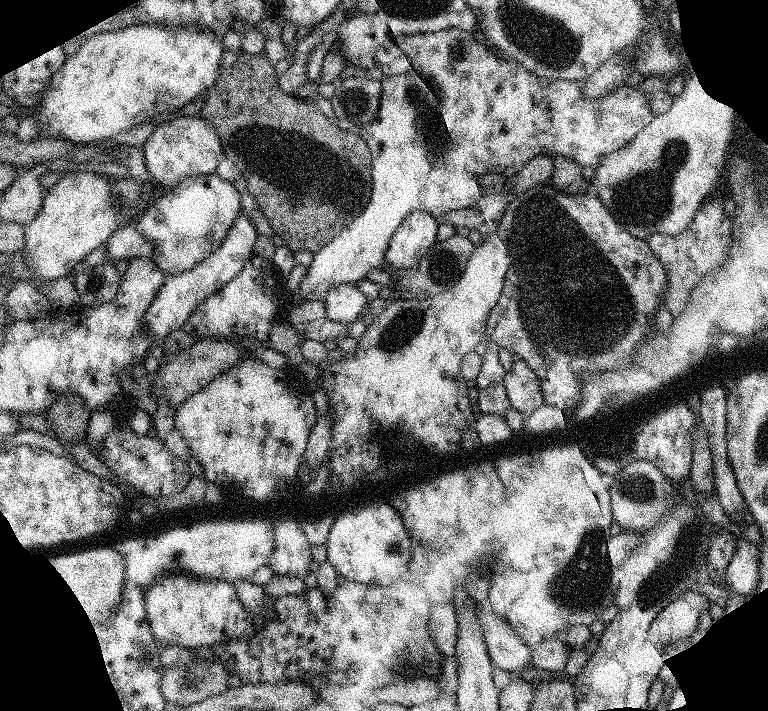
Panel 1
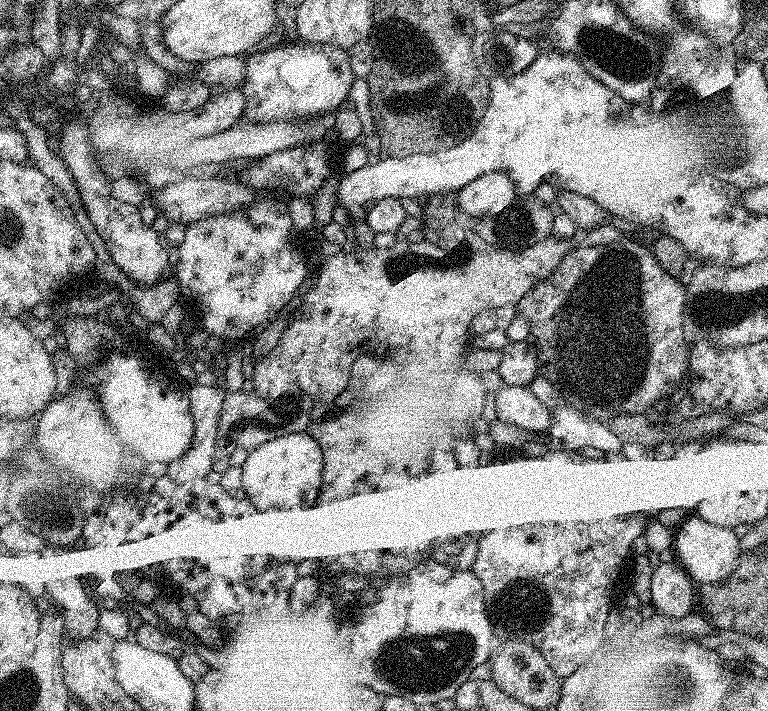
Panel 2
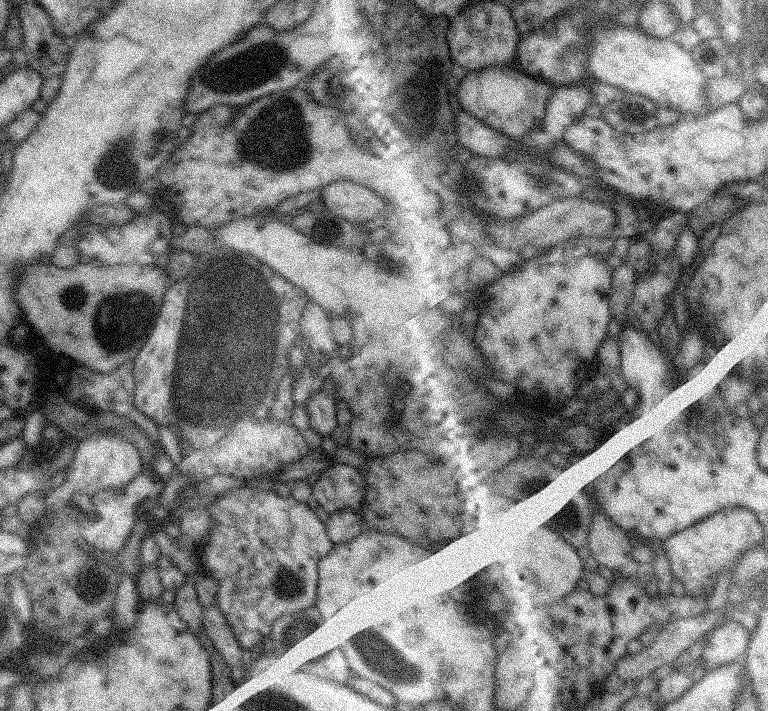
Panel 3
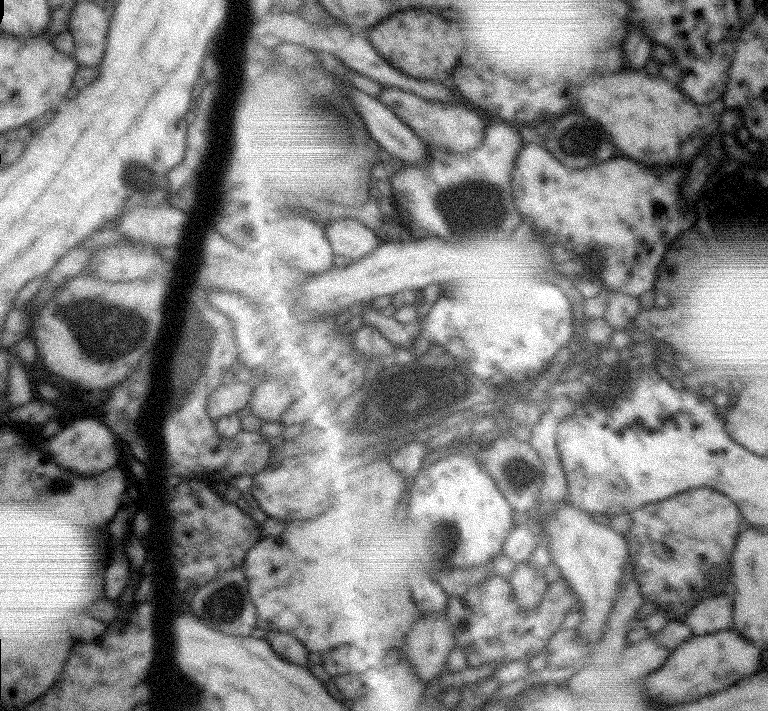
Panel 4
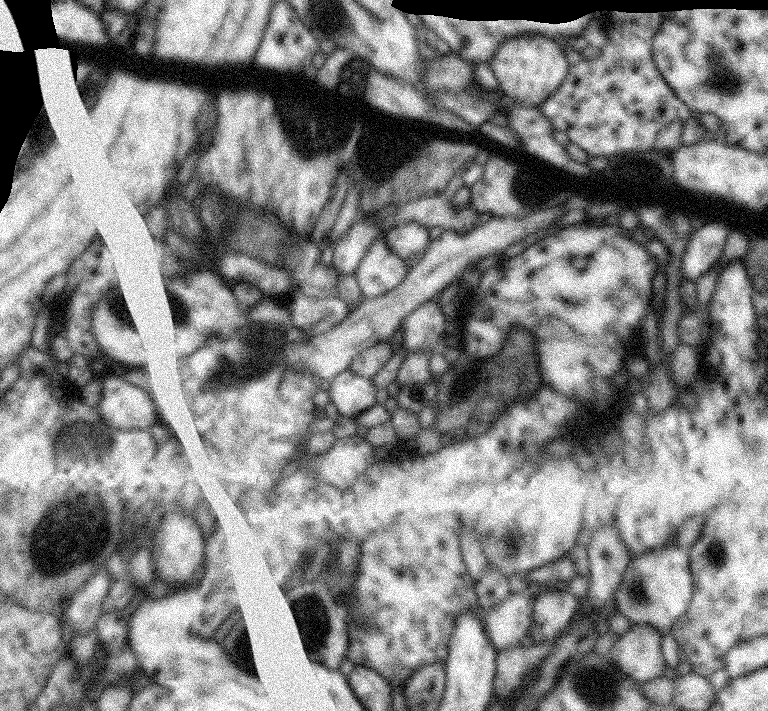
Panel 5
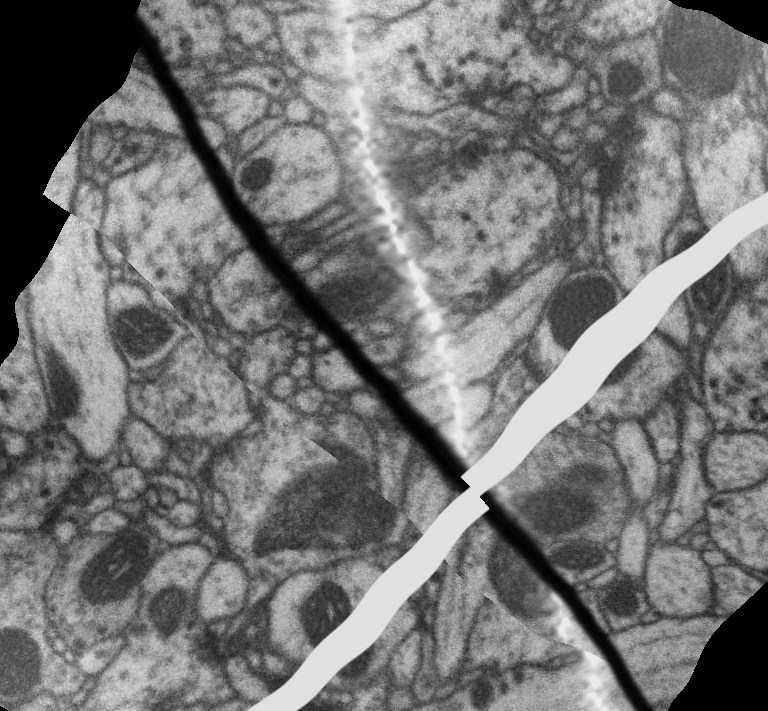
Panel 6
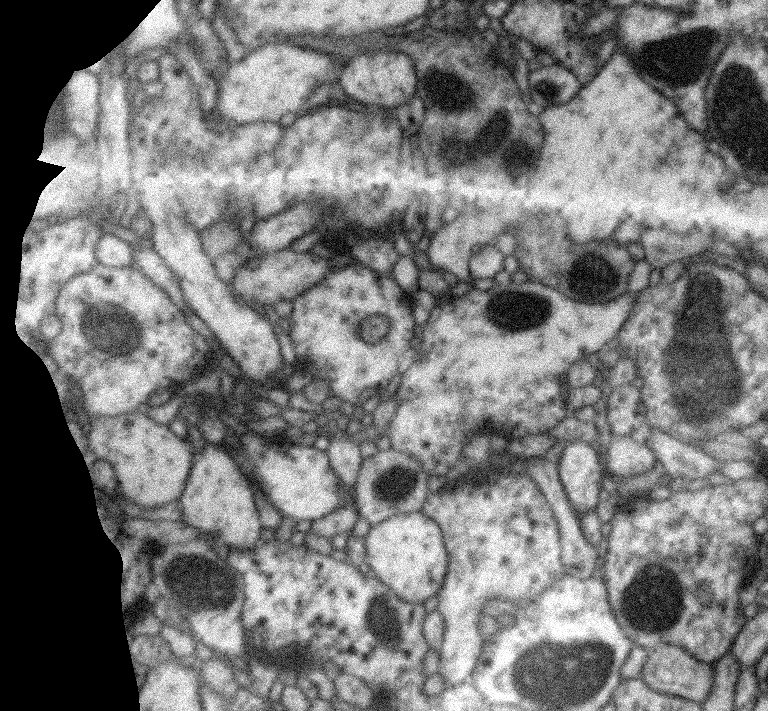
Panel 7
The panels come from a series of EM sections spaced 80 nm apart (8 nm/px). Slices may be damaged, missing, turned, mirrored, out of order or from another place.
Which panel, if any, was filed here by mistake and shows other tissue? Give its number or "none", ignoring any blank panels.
none

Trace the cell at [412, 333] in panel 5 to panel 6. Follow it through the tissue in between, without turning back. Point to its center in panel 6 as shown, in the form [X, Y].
[425, 360]

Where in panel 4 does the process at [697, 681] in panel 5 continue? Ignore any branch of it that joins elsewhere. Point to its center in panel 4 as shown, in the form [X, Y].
[641, 657]

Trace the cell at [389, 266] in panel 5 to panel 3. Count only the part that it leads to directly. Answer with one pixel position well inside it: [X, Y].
[349, 202]

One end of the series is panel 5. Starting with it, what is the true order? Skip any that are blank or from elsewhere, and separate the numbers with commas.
5, 6, 4, 3, 1, 2, 7

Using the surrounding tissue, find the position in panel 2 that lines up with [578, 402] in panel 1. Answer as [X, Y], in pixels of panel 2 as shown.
[550, 436]

